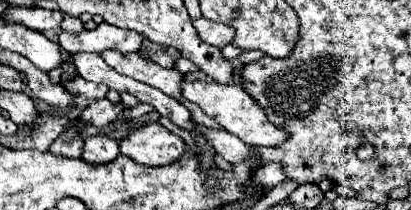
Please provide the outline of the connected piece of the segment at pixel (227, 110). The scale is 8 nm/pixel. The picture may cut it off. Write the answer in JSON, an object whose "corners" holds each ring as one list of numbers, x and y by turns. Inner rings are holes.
{"corners":[[183,82,183,96,195,104,199,104,203,108,203,112,215,120,219,120,219,124,223,124,223,128,231,134,235,134,237,138,241,138,243,142,251,144,251,146,269,146,269,148,277,148,281,146,287,138,289,132,285,132,283,128,271,124,267,120,267,114,263,110,263,106,249,96,239,84,235,86,225,86,225,84,217,84,217,82]]}

